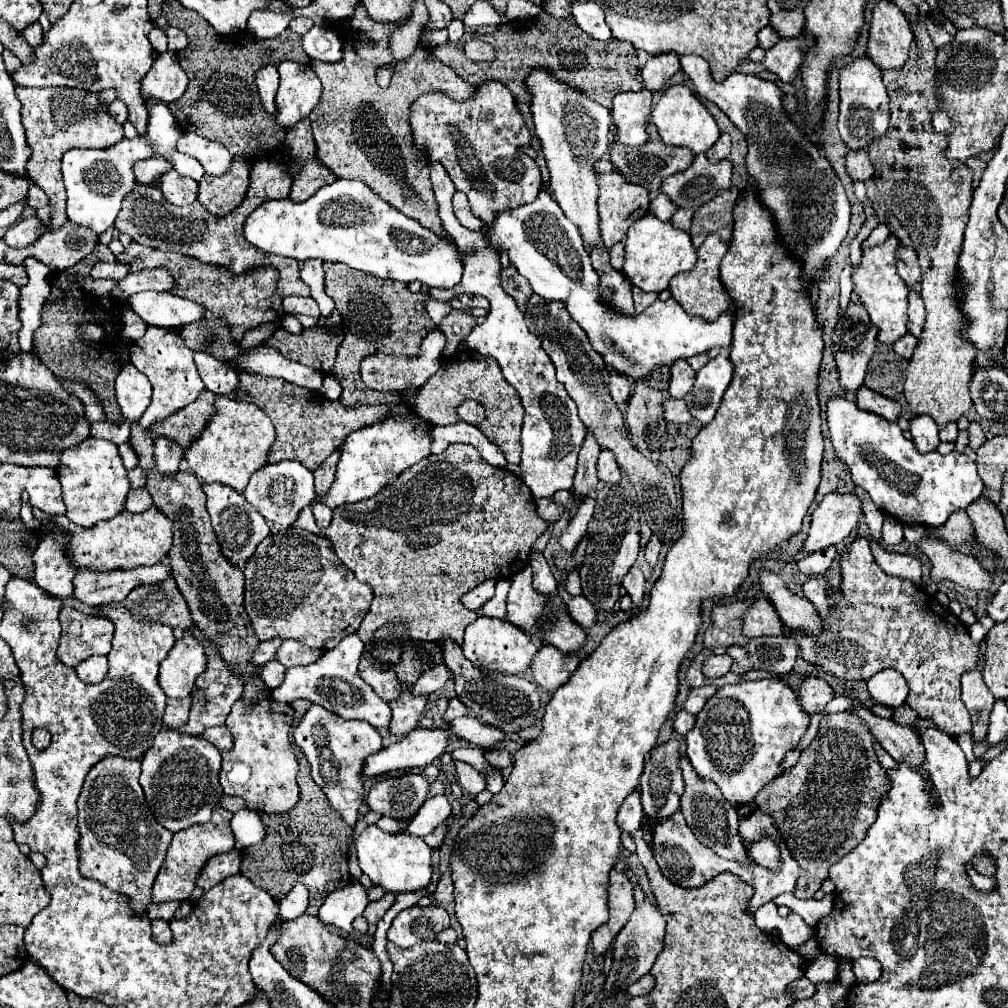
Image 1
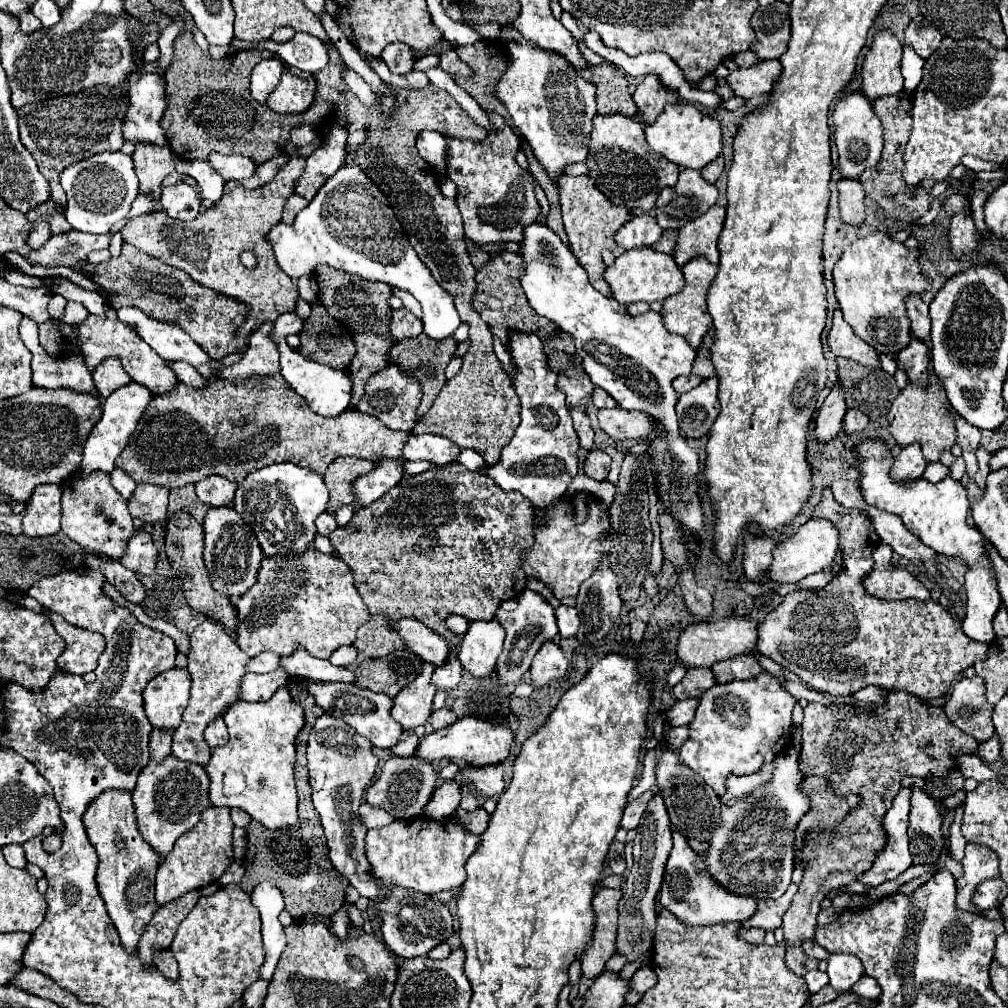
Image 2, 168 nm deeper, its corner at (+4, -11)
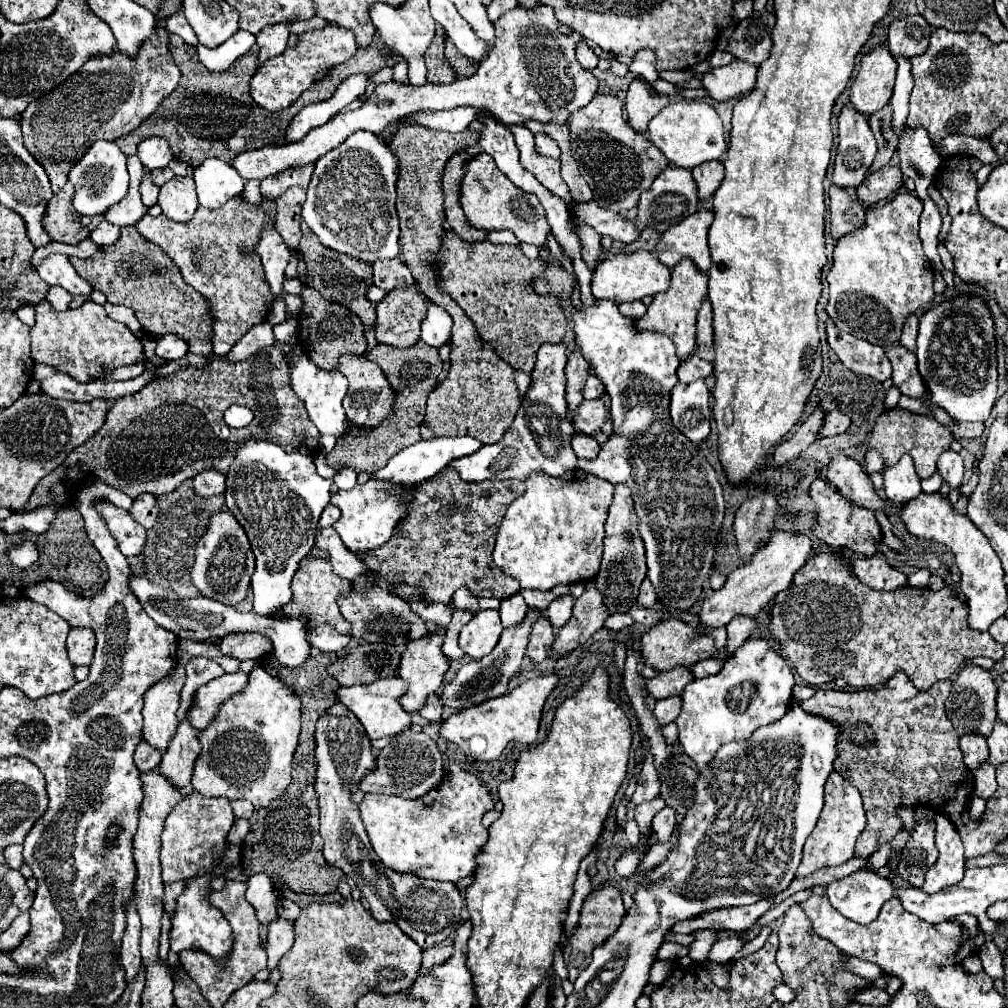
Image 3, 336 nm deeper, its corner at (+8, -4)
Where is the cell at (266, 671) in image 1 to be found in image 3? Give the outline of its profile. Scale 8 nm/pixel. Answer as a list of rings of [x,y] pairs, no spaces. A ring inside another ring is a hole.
[[[240,669],[236,673],[226,673],[202,685],[194,693],[194,705],[190,709],[192,727],[196,727],[198,731],[204,731],[204,727],[208,727],[214,721],[224,701],[230,699],[230,695],[240,693],[246,685],[248,685],[248,675]]]

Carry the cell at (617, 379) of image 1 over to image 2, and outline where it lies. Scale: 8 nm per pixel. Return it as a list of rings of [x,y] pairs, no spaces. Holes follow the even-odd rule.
[[[594,388],[592,392],[592,402],[596,408],[614,408],[616,402],[602,390],[602,388]]]

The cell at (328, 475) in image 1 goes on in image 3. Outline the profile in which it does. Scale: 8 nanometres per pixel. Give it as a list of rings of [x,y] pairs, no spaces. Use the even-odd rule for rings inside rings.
[[[420,339],[420,365],[412,365],[412,347],[400,349],[400,347],[388,347],[386,343],[378,343],[368,355],[368,359],[382,367],[392,389],[398,395],[394,413],[384,423],[374,427],[372,435],[368,435],[366,439],[364,437],[340,439],[340,443],[336,443],[336,447],[326,455],[326,463],[330,467],[350,467],[356,473],[372,475],[378,469],[382,469],[394,453],[420,441],[420,423],[424,419],[426,399],[428,393],[436,387],[438,375],[442,373],[442,359],[438,355],[438,349],[428,347],[428,343],[424,343],[422,339]]]

